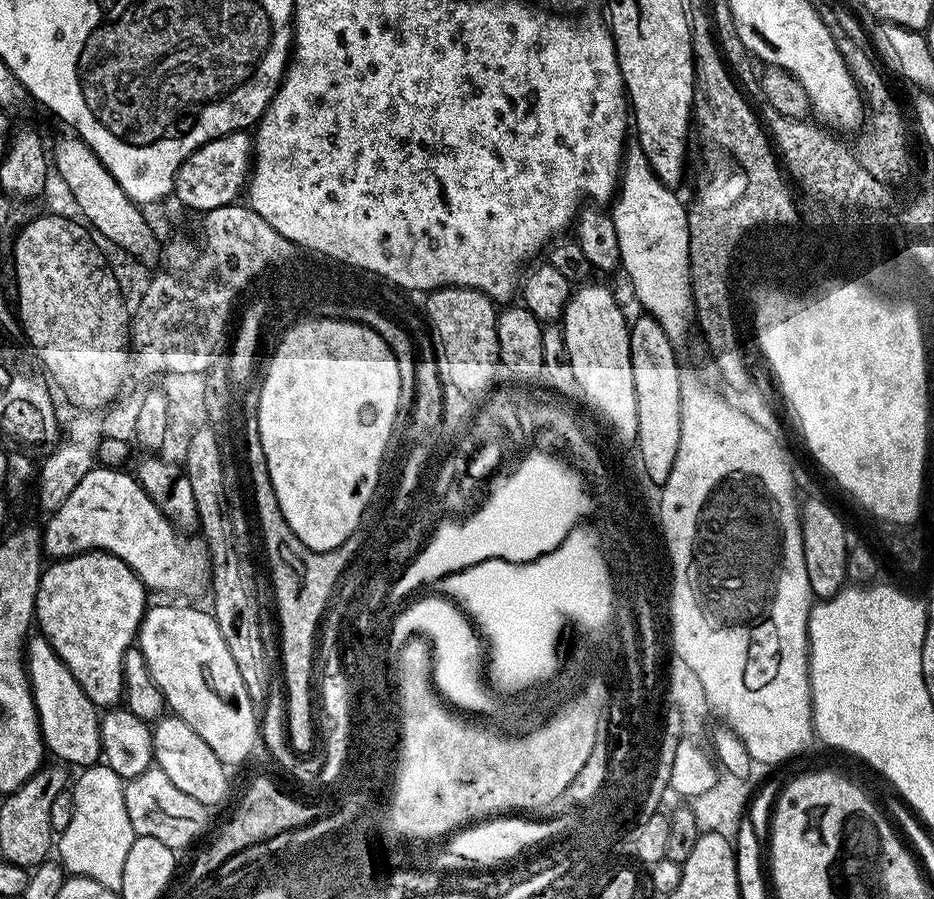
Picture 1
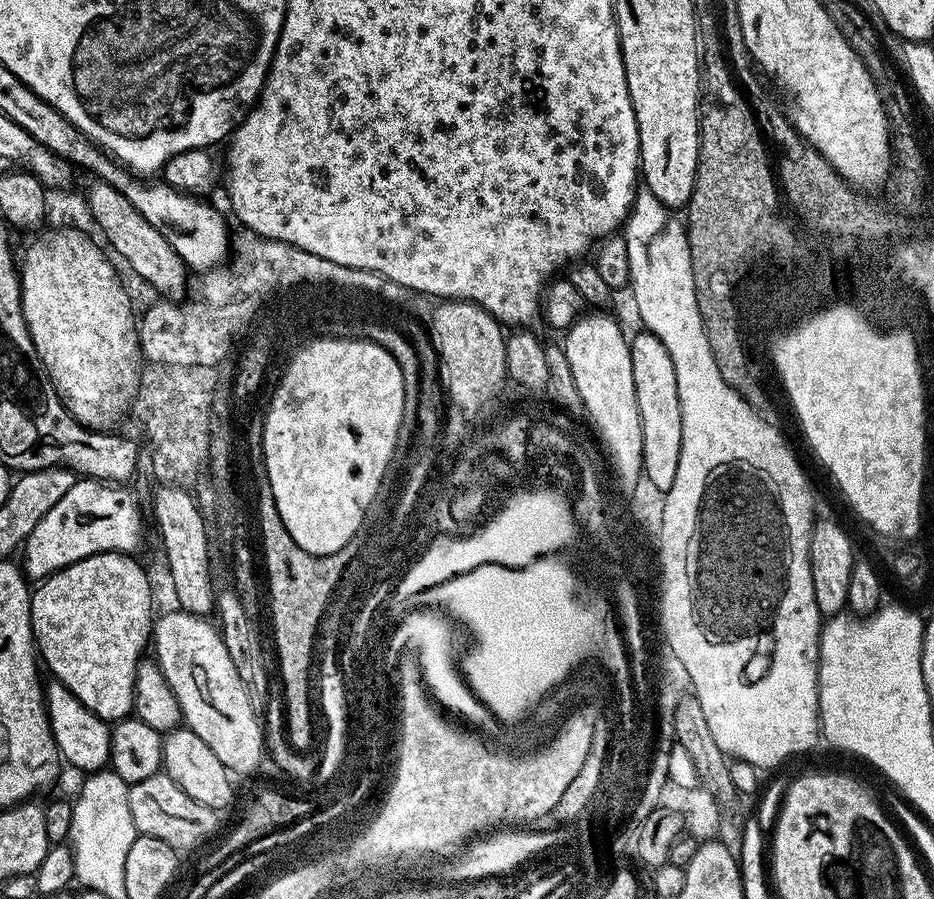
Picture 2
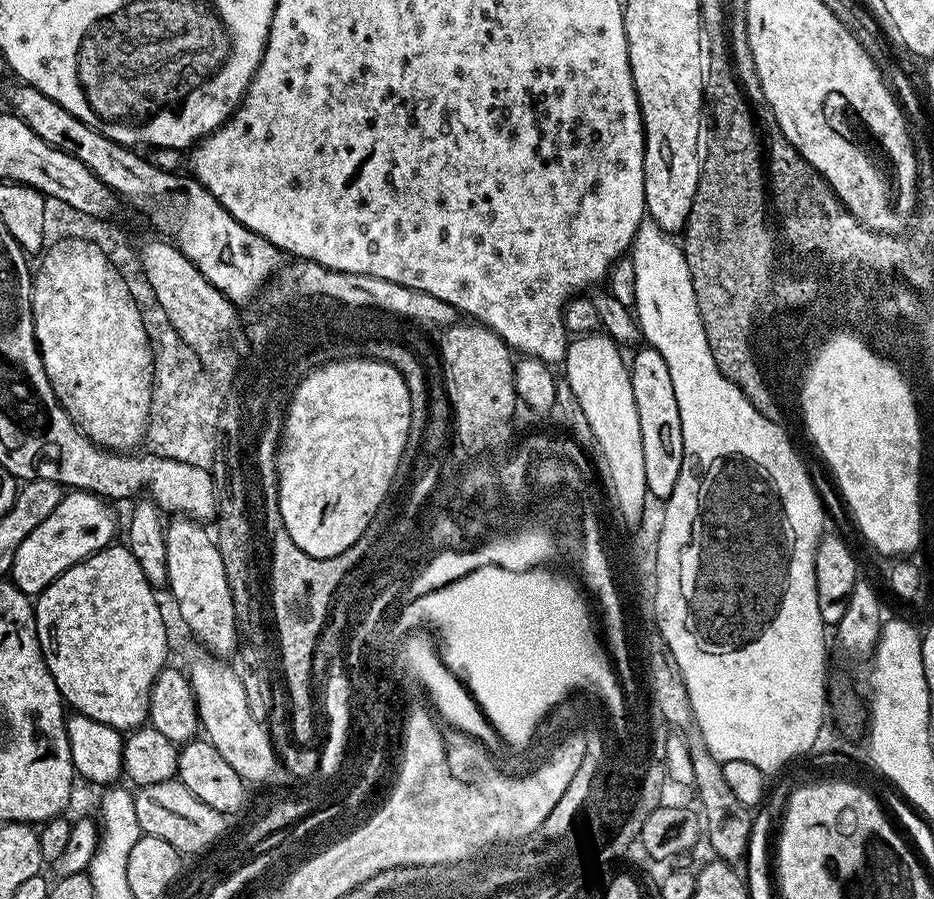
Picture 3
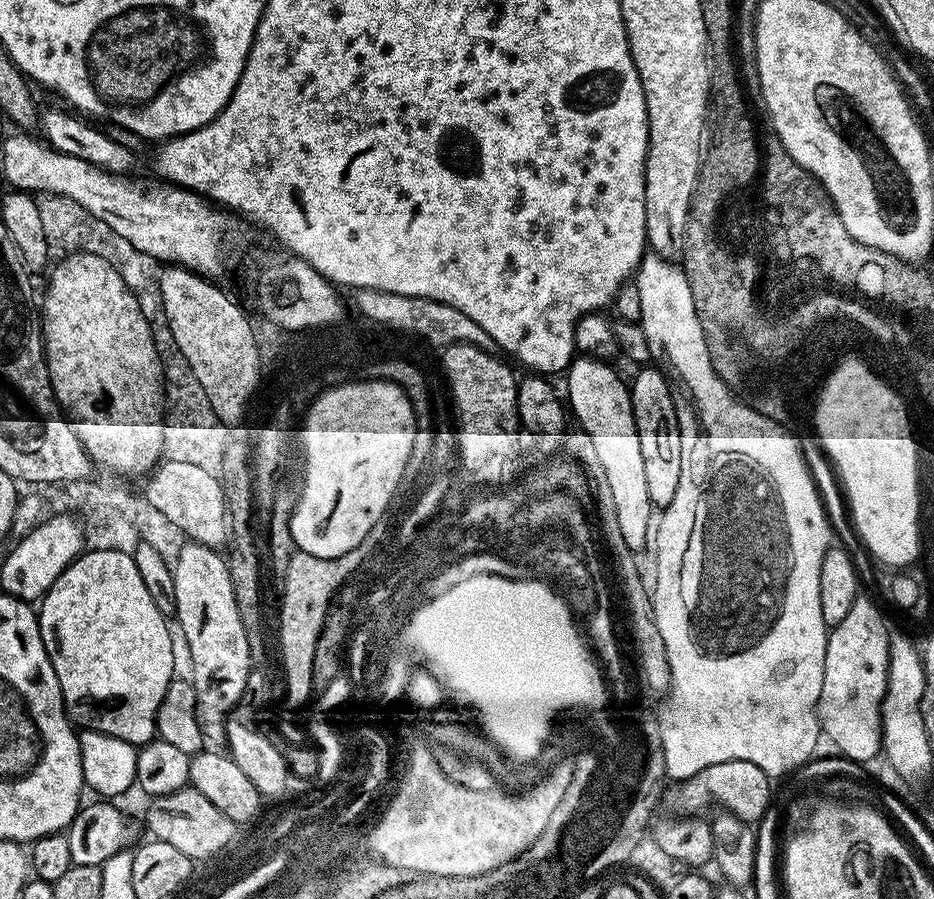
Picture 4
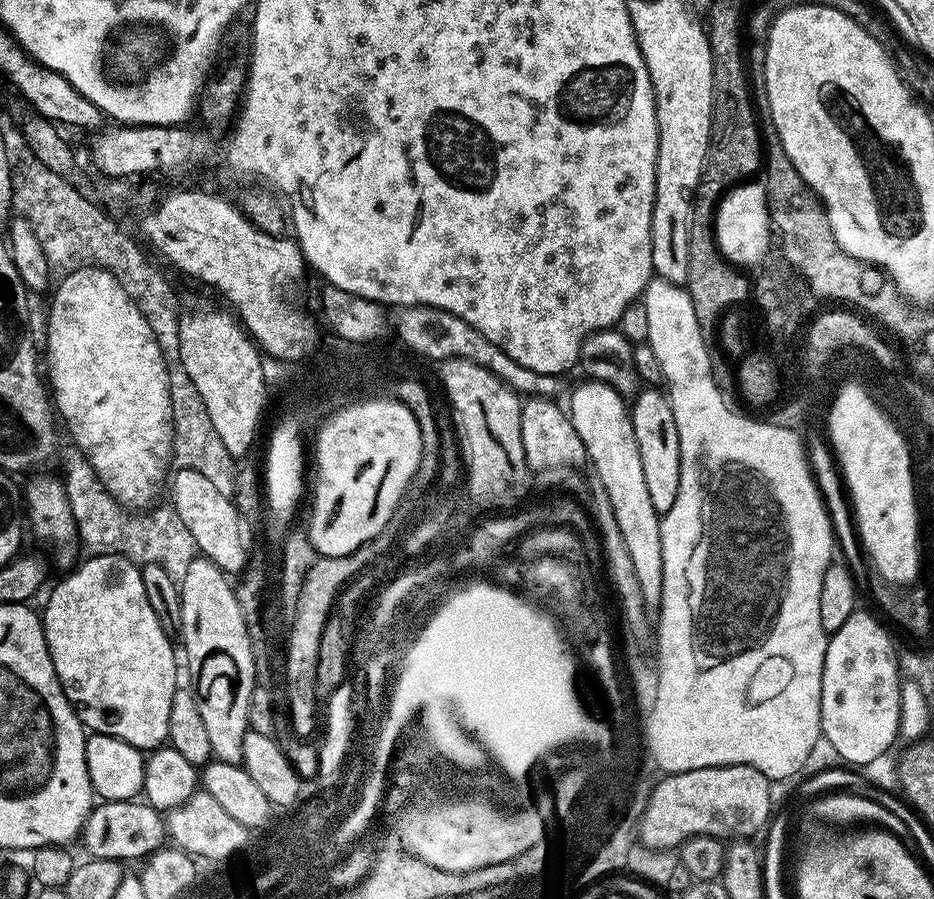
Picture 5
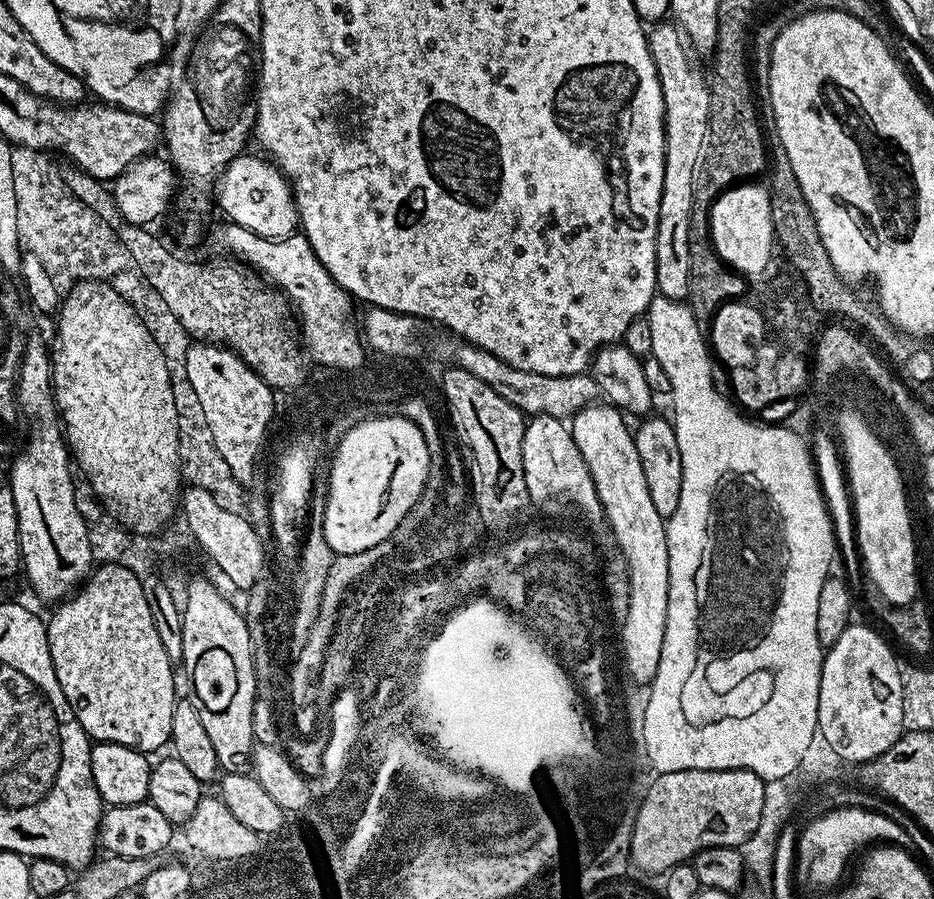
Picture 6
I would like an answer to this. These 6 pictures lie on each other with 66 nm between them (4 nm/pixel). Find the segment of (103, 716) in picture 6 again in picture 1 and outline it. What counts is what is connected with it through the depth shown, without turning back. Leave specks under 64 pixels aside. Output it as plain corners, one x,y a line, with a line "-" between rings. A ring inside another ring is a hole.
108,552
66,556
40,573
34,617
39,635
48,639
56,656
74,674
78,686
86,690
86,698
97,709
107,710
121,703
124,656
137,639
145,611
144,583
122,558

